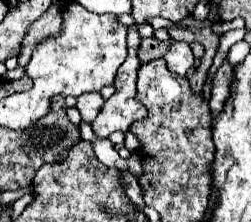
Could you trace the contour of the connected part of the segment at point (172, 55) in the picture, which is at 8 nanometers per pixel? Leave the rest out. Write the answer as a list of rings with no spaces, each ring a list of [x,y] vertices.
[[[173,42],[173,46],[169,46],[169,50],[163,58],[167,62],[167,68],[175,74],[181,74],[181,76],[185,76],[187,68],[191,68],[195,62],[195,56],[193,56],[187,42]]]

